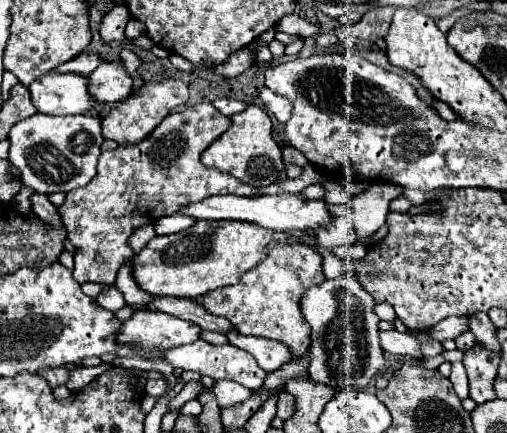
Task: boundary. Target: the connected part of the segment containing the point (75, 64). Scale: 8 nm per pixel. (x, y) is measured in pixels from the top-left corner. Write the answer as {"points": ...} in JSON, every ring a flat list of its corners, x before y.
{"points":[[81,52,77,54,73,60,61,64,61,68,55,68,53,72,65,74,65,72,73,72,73,74,81,74,81,76,89,76,99,64,101,64,101,56,95,52]]}

